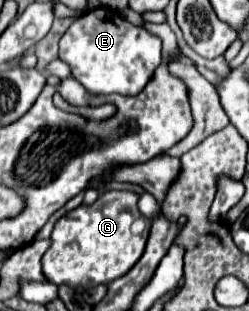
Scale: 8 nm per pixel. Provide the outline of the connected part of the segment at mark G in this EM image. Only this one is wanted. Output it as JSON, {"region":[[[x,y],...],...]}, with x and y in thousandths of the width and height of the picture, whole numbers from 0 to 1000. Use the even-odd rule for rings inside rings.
{"region":[[[426,614],[369,659],[321,659],[217,723],[209,788],[169,826],[169,871],[217,916],[273,916],[305,936],[353,936],[386,916],[434,916],[490,891],[570,820],[602,730],[570,756],[530,756],[522,723],[570,698],[554,678],[554,621]]]}

